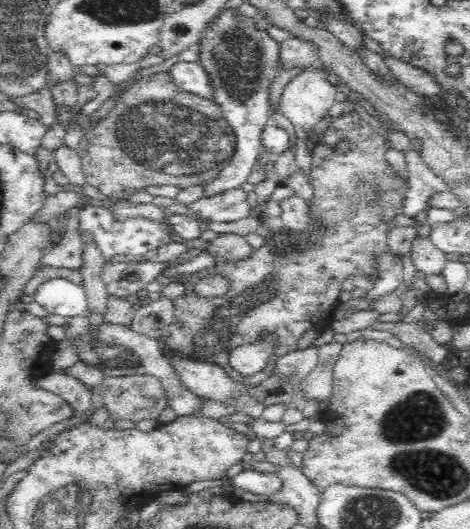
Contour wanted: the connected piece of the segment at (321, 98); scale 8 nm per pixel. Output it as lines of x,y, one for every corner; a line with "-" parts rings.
317,62
304,65
300,74
290,78
290,82
283,88
279,100
279,109
292,123
299,142
306,144
310,130
324,118
332,104
334,104
334,94
336,94
336,87
328,81
326,70
320,68

